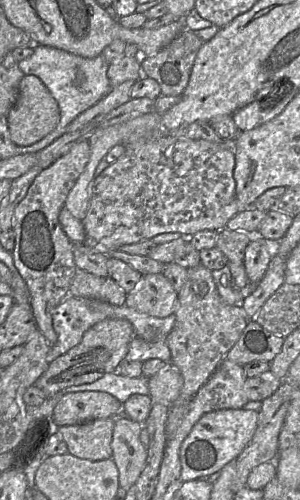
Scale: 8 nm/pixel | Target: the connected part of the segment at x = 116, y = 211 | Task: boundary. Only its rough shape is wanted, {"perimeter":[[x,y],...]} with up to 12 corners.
{"perimeter":[[130,142],[95,176],[83,245],[109,255],[238,212],[231,143]]}

